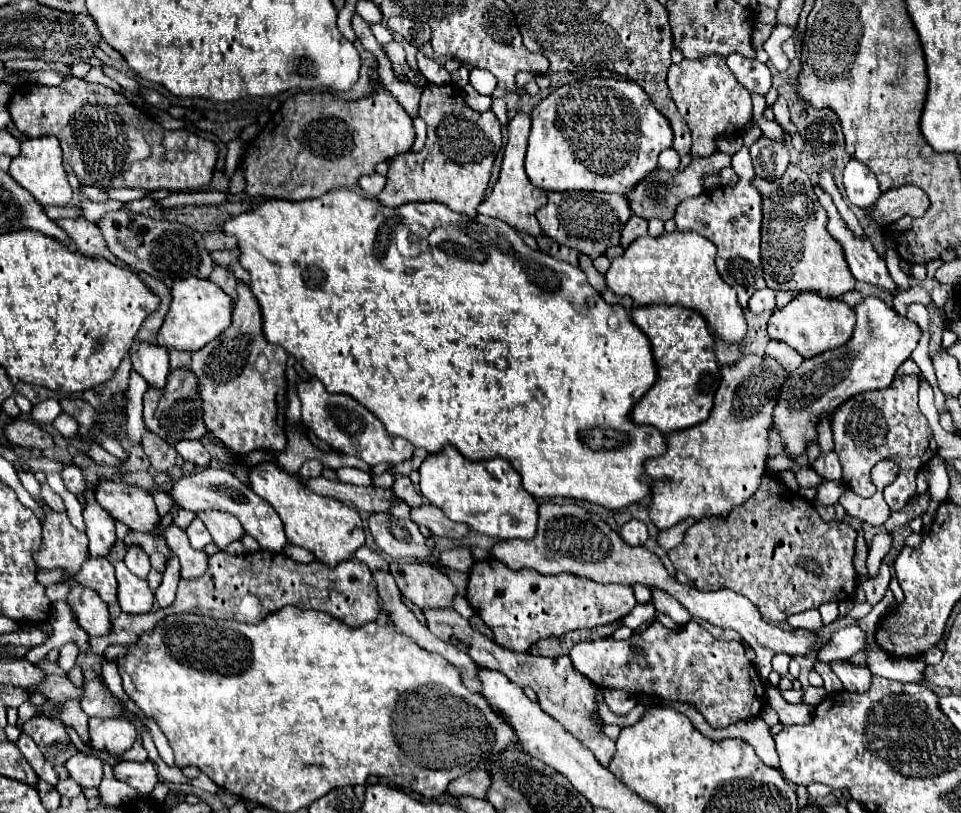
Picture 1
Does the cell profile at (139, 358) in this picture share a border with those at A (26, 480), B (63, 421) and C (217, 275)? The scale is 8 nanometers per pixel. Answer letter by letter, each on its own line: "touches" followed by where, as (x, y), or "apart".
A: apart
B: apart
C: apart

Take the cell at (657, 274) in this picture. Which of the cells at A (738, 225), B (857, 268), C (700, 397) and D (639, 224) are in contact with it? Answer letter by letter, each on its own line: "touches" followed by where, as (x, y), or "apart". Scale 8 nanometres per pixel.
A: touches (715, 263)
B: apart
C: touches (682, 307)
D: touches (636, 240)

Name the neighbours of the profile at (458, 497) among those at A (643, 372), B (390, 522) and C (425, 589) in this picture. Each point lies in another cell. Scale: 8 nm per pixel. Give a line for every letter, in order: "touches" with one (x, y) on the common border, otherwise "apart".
A: touches (488, 460)
B: apart
C: apart

